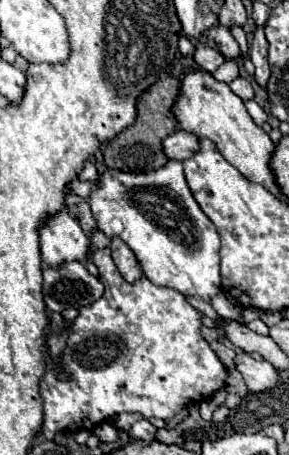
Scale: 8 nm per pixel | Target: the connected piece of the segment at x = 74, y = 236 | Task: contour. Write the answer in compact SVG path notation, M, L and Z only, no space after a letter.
M66 210L46 216L38 226L38 236L42 262L48 266L70 260L84 262L88 258L90 240Z

